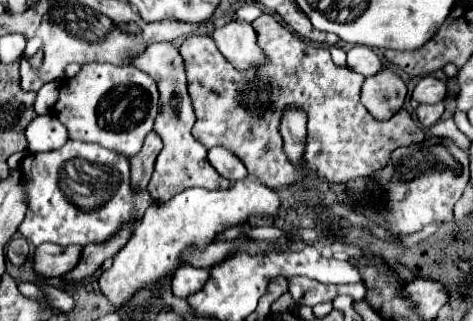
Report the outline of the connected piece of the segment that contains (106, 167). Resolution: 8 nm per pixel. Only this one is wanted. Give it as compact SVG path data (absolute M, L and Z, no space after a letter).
M67 140L67 144L59 150L51 152L35 152L27 154L21 164L19 172L25 178L25 196L27 196L27 214L19 224L17 232L25 236L33 246L43 242L53 242L59 246L87 246L87 244L105 244L109 242L119 230L127 224L139 222L145 210L153 204L149 190L135 190L131 186L131 170L129 158L97 144L85 144L77 140Z

